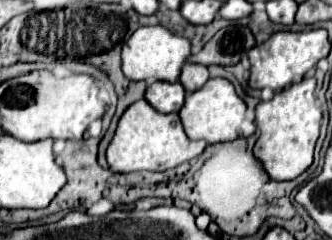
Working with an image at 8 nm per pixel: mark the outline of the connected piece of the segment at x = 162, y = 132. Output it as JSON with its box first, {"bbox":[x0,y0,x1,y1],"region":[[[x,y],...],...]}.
{"bbox":[105,100,207,172],"region":[[[147,100],[133,102],[123,116],[119,118],[117,130],[113,140],[107,146],[105,158],[113,172],[137,172],[137,170],[151,170],[151,172],[163,172],[169,168],[175,168],[197,154],[205,150],[207,142],[199,140],[193,142],[183,132],[179,116],[173,114],[161,114],[157,112]]]}

